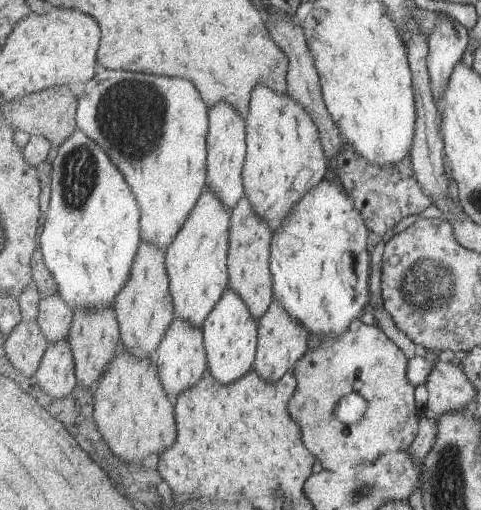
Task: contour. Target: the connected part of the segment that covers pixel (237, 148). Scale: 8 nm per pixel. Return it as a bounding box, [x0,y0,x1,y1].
[207,102,248,209]

